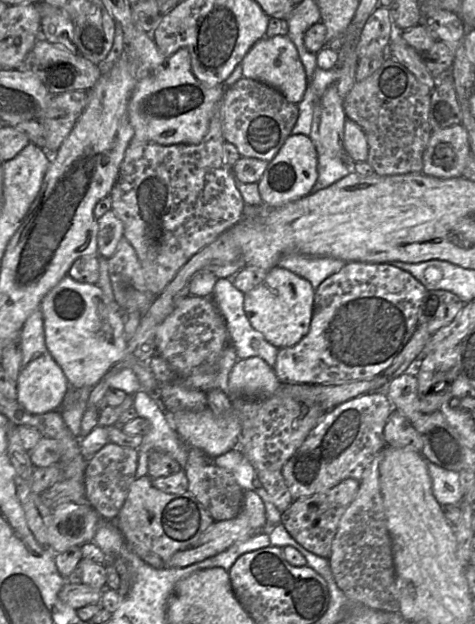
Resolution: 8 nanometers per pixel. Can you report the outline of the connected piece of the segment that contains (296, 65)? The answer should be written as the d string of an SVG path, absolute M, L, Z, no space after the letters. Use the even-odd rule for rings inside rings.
M287 35L263 37L248 51L241 65L243 77L257 80L276 88L291 103L298 104L302 101L307 89L306 71L296 46Z

